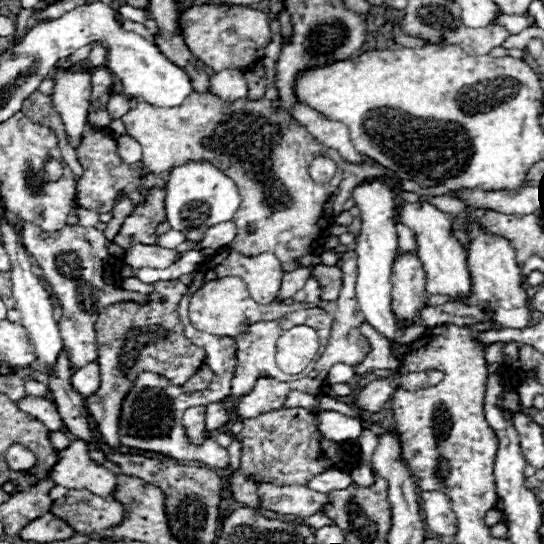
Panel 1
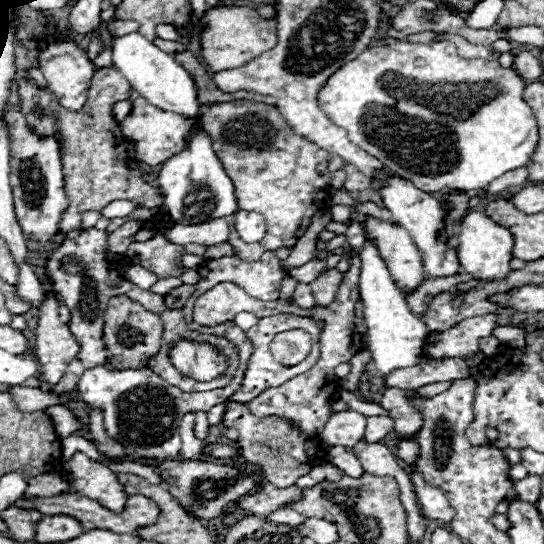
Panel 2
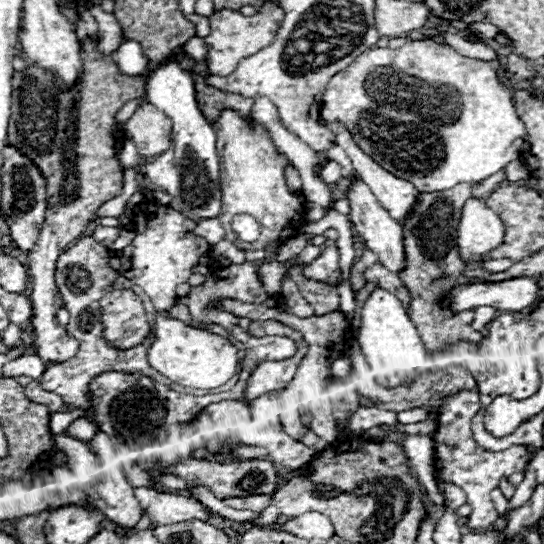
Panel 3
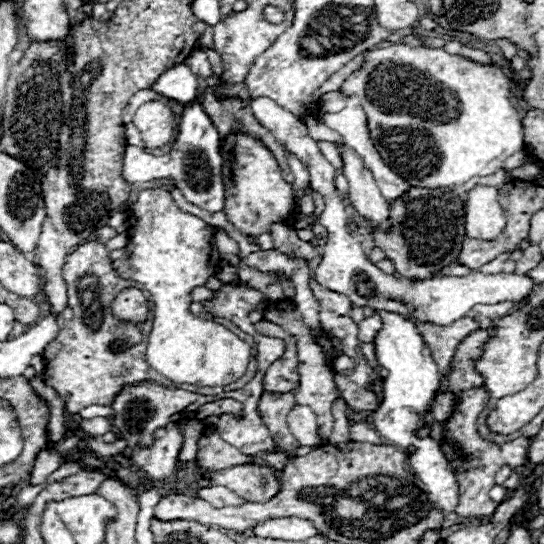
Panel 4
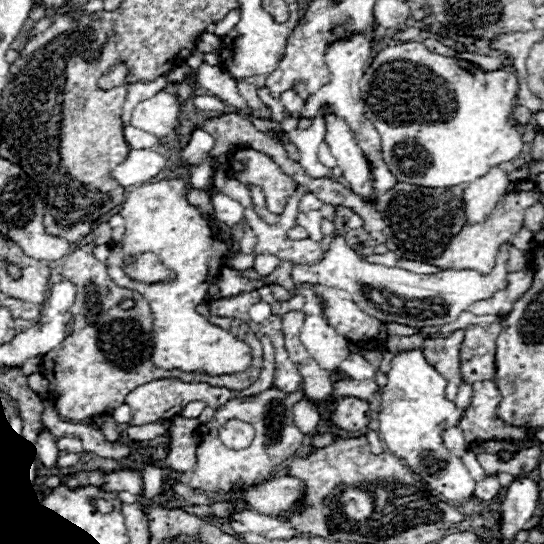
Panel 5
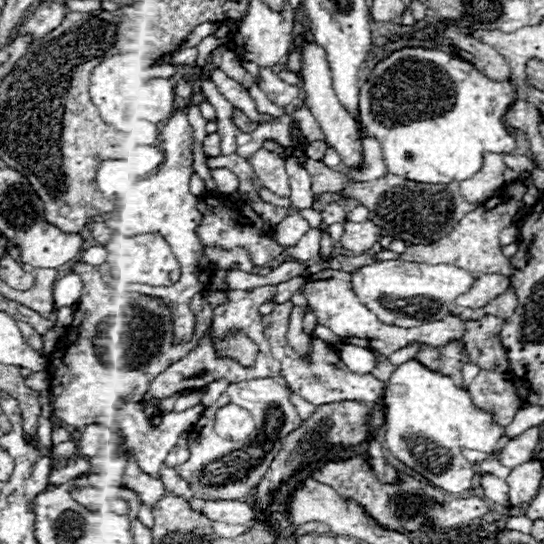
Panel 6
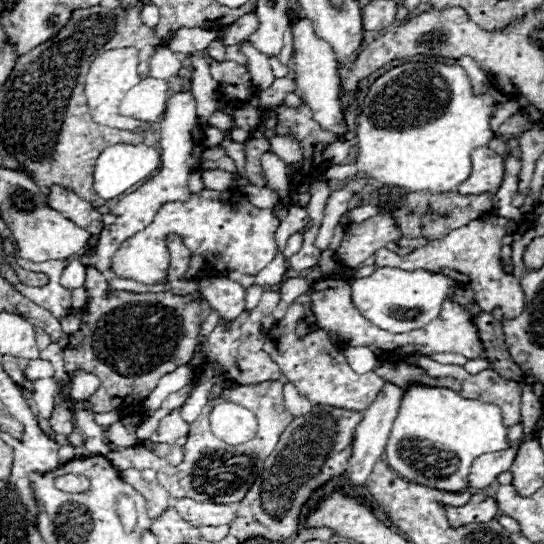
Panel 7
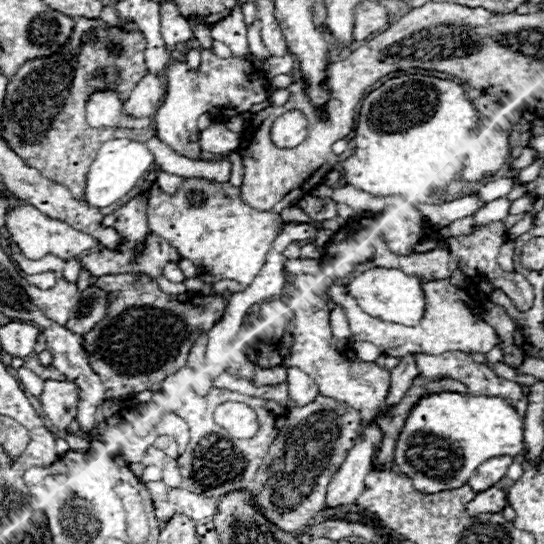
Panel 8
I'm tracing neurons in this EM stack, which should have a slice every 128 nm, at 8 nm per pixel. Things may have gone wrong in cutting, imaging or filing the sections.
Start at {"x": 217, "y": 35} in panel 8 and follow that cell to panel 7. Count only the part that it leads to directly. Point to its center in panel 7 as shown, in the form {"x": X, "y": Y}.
{"x": 261, "y": 71}

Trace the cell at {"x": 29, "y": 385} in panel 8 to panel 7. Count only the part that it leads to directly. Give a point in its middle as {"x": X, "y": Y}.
{"x": 44, "y": 393}

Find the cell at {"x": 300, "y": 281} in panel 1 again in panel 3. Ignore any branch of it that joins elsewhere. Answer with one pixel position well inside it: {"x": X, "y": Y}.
{"x": 326, "y": 269}

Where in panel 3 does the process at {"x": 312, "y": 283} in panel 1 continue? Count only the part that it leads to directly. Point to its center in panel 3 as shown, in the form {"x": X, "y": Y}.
{"x": 290, "y": 291}

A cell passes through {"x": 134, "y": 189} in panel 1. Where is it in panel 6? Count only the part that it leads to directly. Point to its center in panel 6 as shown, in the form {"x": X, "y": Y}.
{"x": 46, "y": 128}

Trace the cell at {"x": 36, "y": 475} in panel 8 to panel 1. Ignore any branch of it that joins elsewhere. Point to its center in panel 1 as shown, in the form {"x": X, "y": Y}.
{"x": 45, "y": 529}

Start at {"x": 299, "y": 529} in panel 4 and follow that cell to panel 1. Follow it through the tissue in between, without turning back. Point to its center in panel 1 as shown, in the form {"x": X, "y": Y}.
{"x": 329, "y": 537}

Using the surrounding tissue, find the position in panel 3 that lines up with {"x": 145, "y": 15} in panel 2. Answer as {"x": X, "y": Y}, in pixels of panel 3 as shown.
{"x": 140, "y": 16}

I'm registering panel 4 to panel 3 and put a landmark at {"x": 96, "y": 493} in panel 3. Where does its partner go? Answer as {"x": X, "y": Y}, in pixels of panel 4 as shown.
{"x": 91, "y": 495}

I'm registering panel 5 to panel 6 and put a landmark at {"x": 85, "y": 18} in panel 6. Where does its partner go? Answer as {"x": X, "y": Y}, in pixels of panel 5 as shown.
{"x": 85, "y": 13}

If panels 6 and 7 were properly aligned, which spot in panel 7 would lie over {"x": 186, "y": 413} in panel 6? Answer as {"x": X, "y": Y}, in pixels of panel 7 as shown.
{"x": 186, "y": 418}

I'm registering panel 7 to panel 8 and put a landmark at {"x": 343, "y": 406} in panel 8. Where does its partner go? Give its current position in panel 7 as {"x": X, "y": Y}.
{"x": 339, "y": 410}

